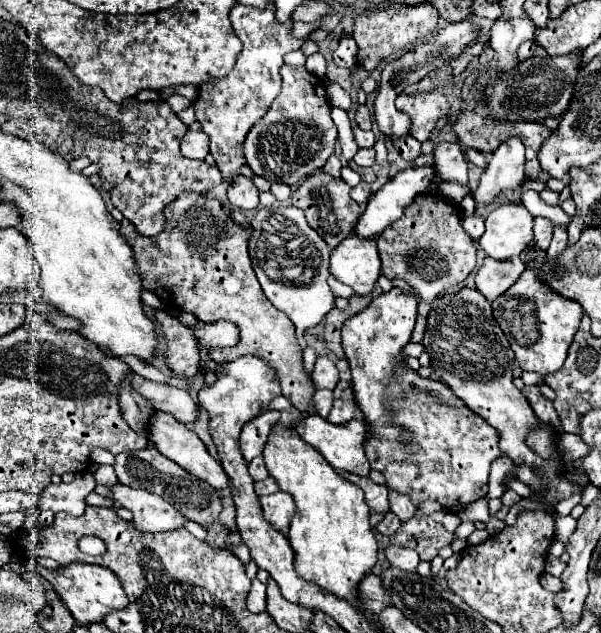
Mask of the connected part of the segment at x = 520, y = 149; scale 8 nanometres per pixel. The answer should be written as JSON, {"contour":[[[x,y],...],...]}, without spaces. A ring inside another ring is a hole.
{"contour":[[[509,138],[491,154],[489,166],[483,172],[477,190],[471,194],[475,204],[487,206],[501,190],[519,188],[521,182],[525,180],[523,166],[525,166],[525,146],[521,144],[519,138]]]}

